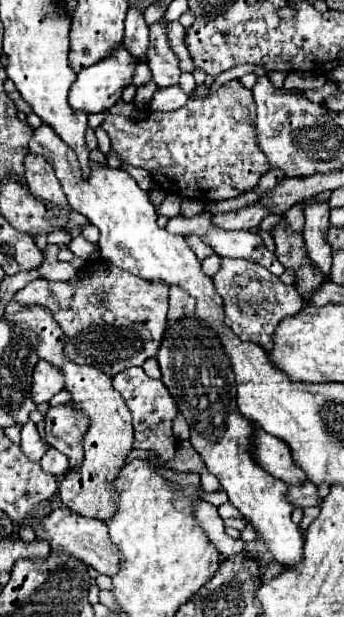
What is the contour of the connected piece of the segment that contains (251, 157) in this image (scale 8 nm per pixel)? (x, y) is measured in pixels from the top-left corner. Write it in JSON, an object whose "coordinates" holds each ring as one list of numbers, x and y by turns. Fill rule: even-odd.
{"coordinates":[[229,81,213,95,205,99,191,97,185,107,169,113,149,111,143,119,107,113,101,129,107,131,119,159,149,171,165,193,213,203,253,189,269,169,267,157,255,143,253,119,255,101,251,91,239,81]]}

